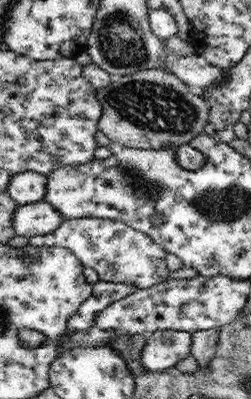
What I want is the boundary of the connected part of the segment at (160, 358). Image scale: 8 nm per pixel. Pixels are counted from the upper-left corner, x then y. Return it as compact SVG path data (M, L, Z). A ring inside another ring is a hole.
M172 330L157 331L146 335L140 362L151 372L160 372L177 366L183 359L190 356L191 334Z

